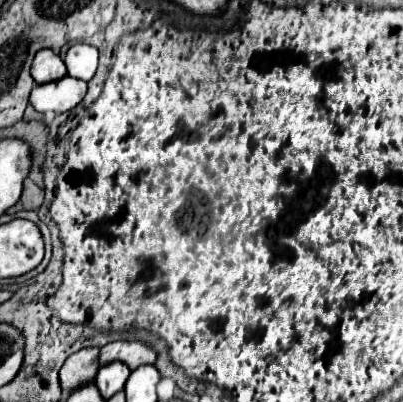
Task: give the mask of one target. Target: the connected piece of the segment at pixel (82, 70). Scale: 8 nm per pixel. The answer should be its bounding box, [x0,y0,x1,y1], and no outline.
[65,43,97,81]

